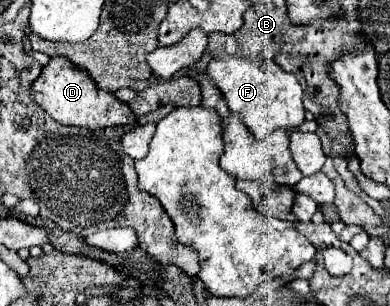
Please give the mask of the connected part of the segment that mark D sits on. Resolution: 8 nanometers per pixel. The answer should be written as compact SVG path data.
M61 56L51 58L51 62L43 68L41 76L33 82L33 100L51 118L55 118L59 124L65 124L65 126L99 130L109 126L135 124L135 116L125 102L117 100L111 92L99 90L87 72L79 70L75 64L71 64Z

